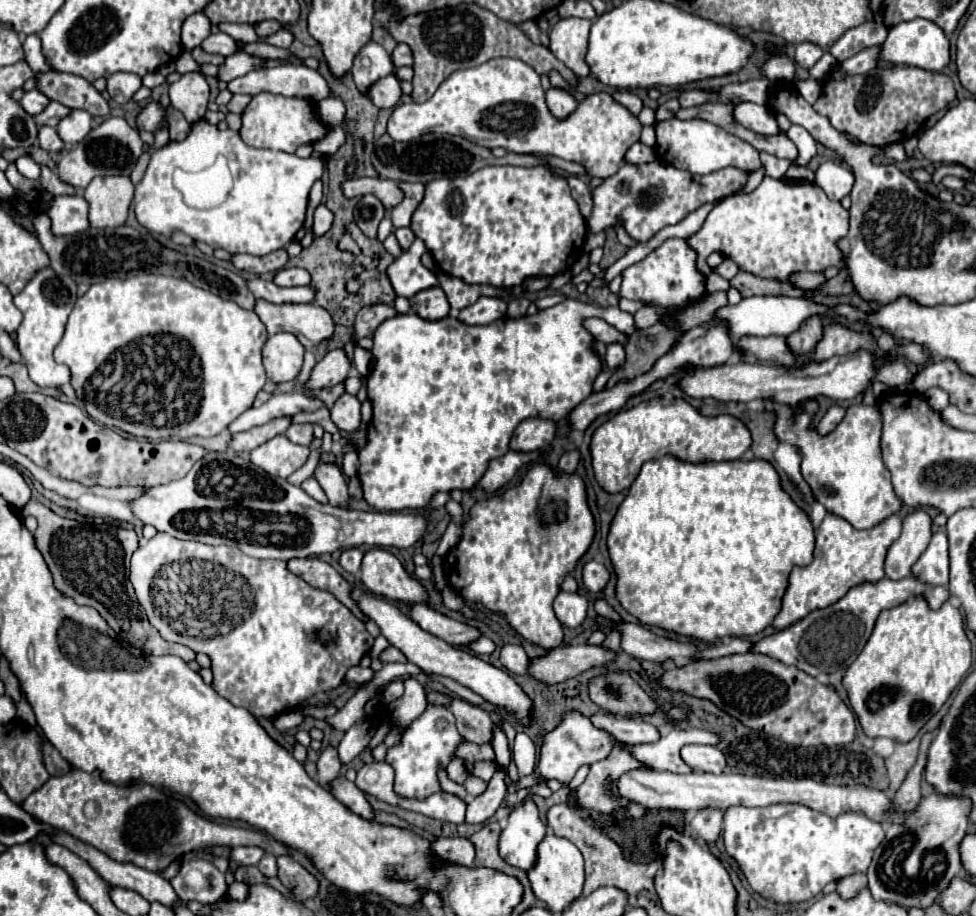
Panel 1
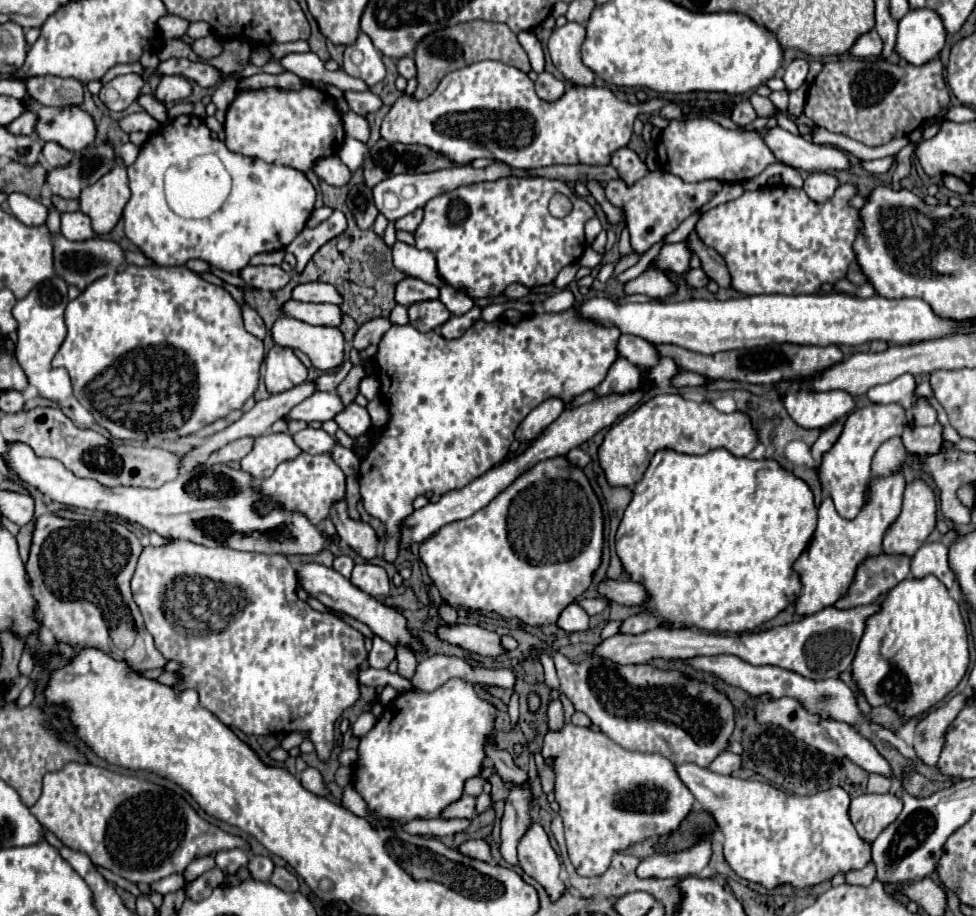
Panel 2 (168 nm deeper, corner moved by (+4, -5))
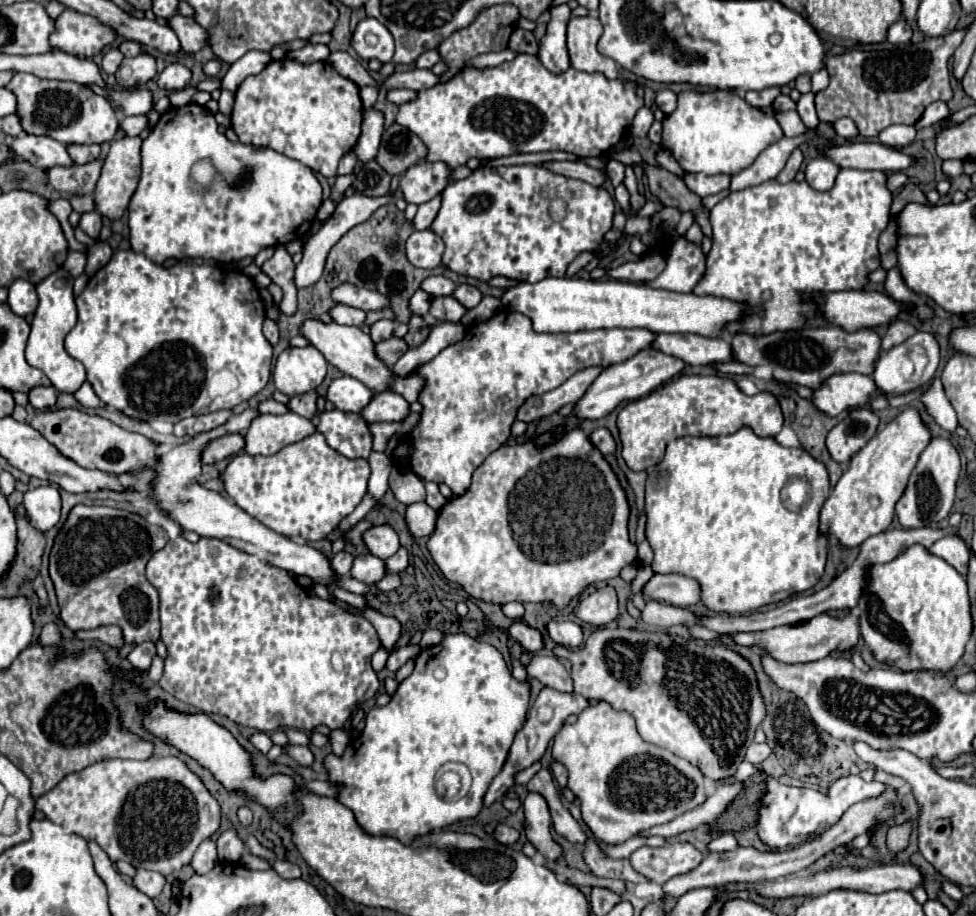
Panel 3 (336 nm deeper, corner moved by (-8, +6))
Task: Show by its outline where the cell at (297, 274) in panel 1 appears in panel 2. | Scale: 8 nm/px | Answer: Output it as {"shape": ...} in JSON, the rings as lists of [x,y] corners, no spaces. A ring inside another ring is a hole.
{"shape":[[[328,283],[298,285],[292,291],[292,297],[296,301],[304,301],[304,303],[332,303],[332,305],[344,303],[344,297],[338,293],[338,289],[334,285],[328,285]]]}

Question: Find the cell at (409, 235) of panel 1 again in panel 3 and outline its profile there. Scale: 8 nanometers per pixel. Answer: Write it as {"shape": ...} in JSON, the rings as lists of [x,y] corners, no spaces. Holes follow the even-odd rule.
{"shape":[[[414,230],[406,240],[406,254],[416,268],[438,268],[442,264],[444,242],[432,230]]]}

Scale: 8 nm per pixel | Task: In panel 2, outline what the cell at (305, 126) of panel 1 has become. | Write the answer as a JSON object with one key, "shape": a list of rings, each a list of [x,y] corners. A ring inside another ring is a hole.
{"shape":[[[304,85],[298,91],[278,87],[238,91],[226,111],[224,131],[230,151],[274,165],[286,165],[302,173],[312,169],[318,159],[338,153],[344,143],[344,125],[336,99],[326,91],[318,91],[314,85]]]}

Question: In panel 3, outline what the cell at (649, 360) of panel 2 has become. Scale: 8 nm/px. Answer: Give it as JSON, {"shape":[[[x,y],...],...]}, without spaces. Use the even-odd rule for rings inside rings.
{"shape":[[[656,334],[652,348],[682,358],[688,364],[712,364],[712,362],[730,362],[732,348],[726,336],[722,338],[704,338],[698,334]]]}

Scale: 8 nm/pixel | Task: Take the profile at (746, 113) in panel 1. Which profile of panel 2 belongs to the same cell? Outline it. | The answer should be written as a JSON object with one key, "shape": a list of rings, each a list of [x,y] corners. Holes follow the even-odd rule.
{"shape":[[[780,127],[762,129],[764,141],[784,165],[800,171],[846,171],[850,169],[848,153],[832,145],[814,145],[798,135],[792,135]]]}

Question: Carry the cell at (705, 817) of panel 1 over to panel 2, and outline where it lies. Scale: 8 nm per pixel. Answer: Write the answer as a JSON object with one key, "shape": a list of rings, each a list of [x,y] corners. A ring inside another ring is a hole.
{"shape":[[[704,837],[692,849],[674,853],[674,855],[654,855],[640,861],[636,867],[636,875],[640,879],[684,879],[690,875],[698,875],[710,861],[710,837]]]}

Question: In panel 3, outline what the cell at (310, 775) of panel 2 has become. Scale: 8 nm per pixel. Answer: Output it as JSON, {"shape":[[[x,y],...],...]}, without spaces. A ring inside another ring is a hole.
{"shape":[[[288,744],[288,750],[286,750],[300,766],[310,766],[314,762],[314,754],[310,752],[308,746],[292,746]]]}

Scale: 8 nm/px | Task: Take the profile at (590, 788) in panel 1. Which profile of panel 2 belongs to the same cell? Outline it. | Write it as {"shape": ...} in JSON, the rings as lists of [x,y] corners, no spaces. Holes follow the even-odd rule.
{"shape":[[[566,723],[560,731],[548,731],[542,745],[544,759],[552,759],[552,767],[556,773],[556,801],[560,805],[560,815],[564,819],[566,845],[572,865],[578,875],[598,877],[608,867],[616,853],[626,851],[628,847],[654,837],[666,835],[680,827],[694,805],[694,795],[680,781],[676,773],[676,765],[670,763],[662,755],[654,753],[636,753],[624,751],[618,743],[608,739],[600,731],[592,731],[588,727],[578,727]]]}

